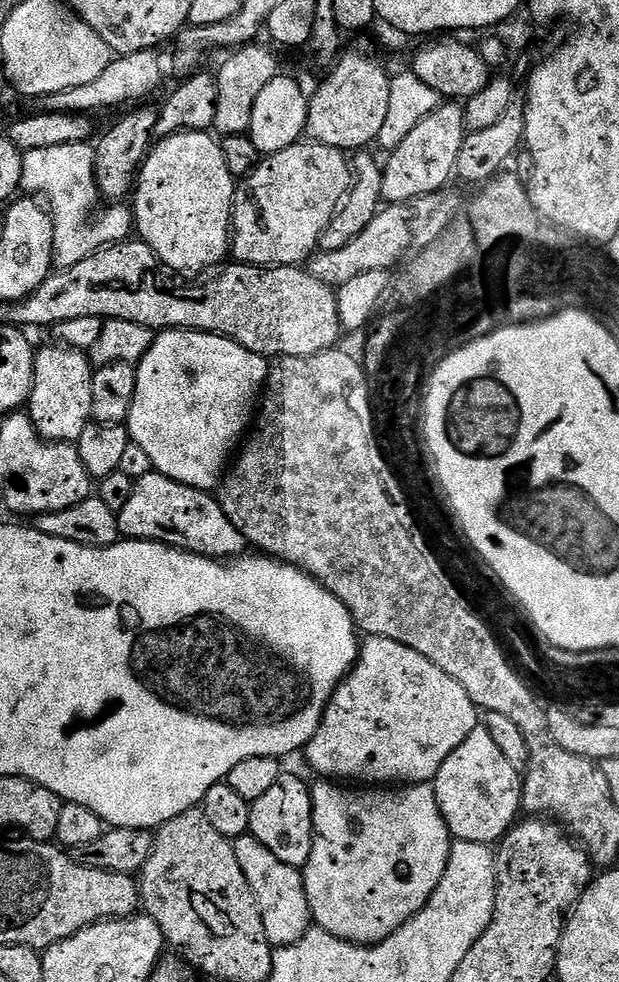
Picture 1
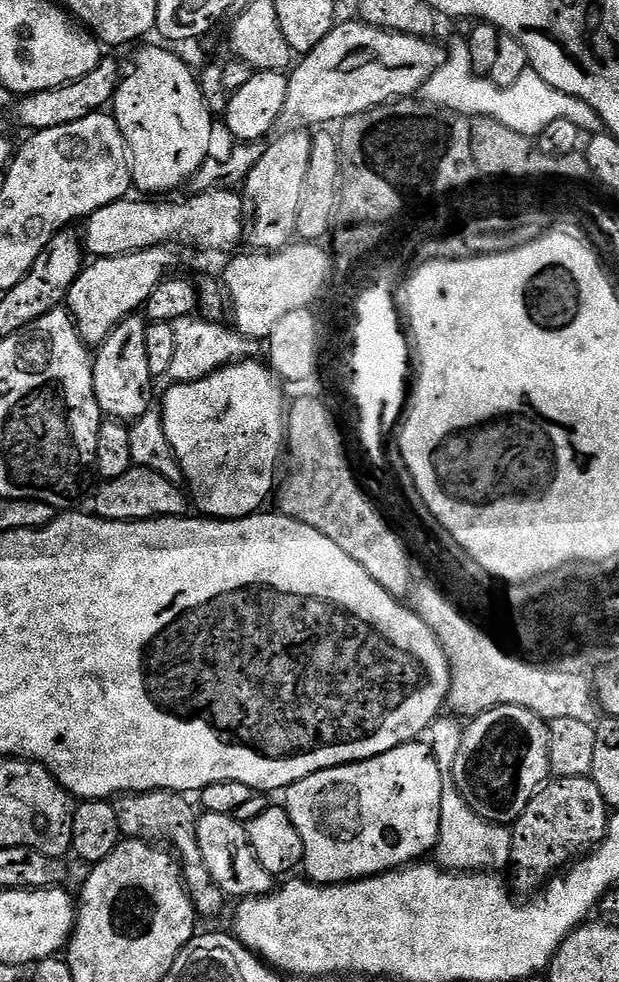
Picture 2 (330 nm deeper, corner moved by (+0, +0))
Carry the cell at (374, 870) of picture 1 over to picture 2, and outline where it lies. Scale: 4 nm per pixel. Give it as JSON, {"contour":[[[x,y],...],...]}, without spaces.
{"contour":[[[413,742],[398,746],[386,754],[378,754],[369,760],[360,760],[356,764],[339,764],[337,768],[327,768],[321,772],[315,772],[302,778],[297,784],[291,784],[283,793],[282,804],[288,809],[290,818],[304,843],[303,875],[313,884],[350,884],[354,880],[367,880],[369,876],[381,876],[384,872],[394,872],[398,868],[423,861],[427,857],[424,855],[427,852],[429,855],[438,842],[441,790],[444,787],[444,781],[441,779],[443,779],[442,773],[436,765],[435,758],[432,757],[431,747],[424,742]]]}

